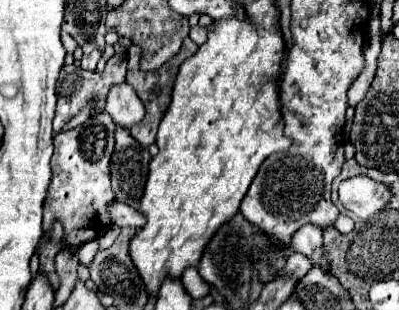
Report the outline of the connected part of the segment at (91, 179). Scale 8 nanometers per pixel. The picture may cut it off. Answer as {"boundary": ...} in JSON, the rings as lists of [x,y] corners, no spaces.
{"boundary":[[[107,112],[95,114],[93,118],[97,122],[85,122],[81,128],[71,128],[55,134],[55,152],[51,158],[53,178],[43,204],[43,230],[51,232],[53,220],[61,220],[65,228],[65,238],[63,244],[47,242],[39,254],[41,270],[49,276],[53,288],[59,286],[59,278],[53,266],[55,254],[65,246],[81,246],[87,240],[97,240],[111,226],[107,204],[115,198],[109,182],[109,160],[115,146],[115,124]]]}

